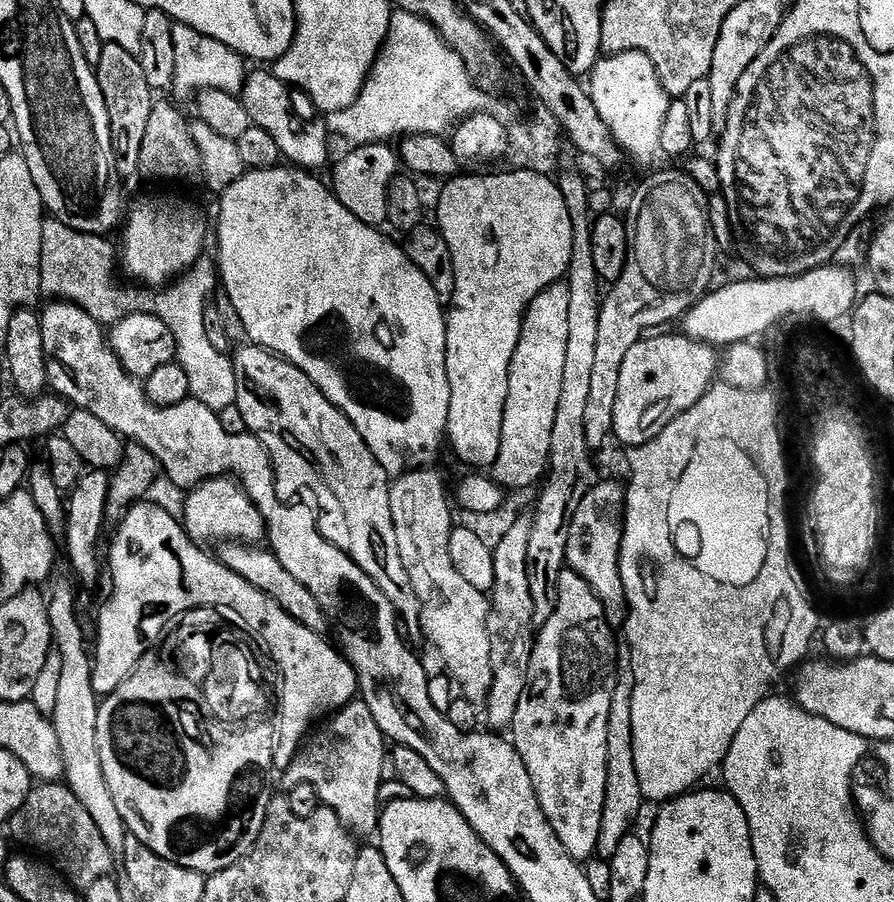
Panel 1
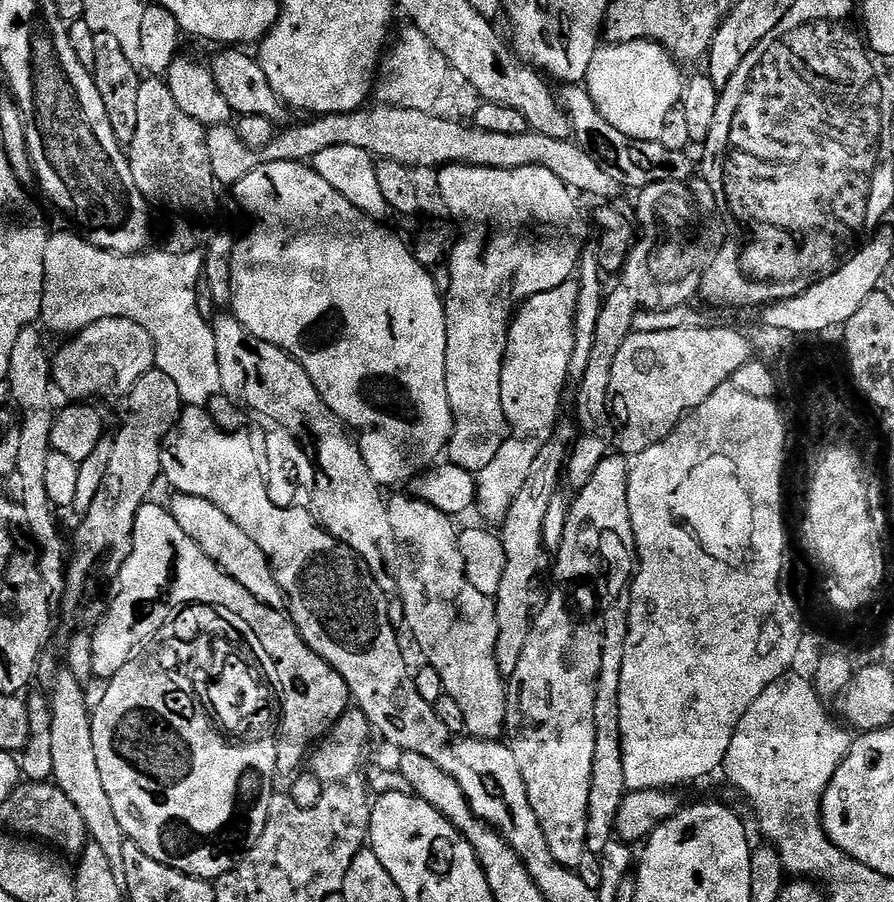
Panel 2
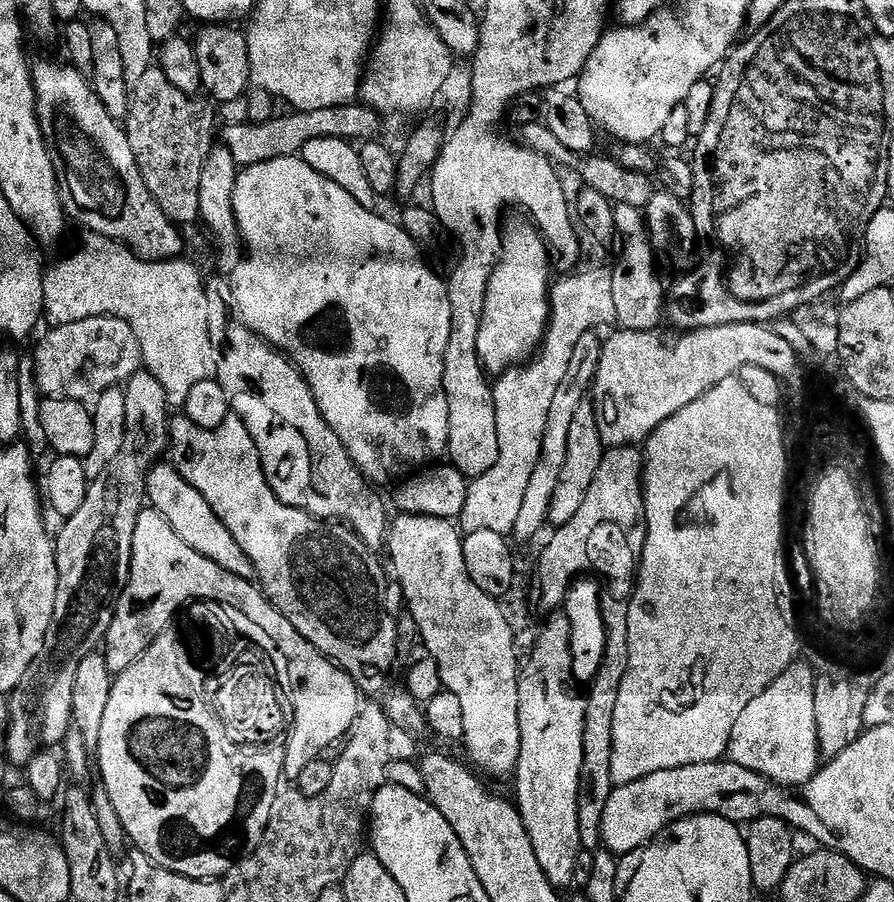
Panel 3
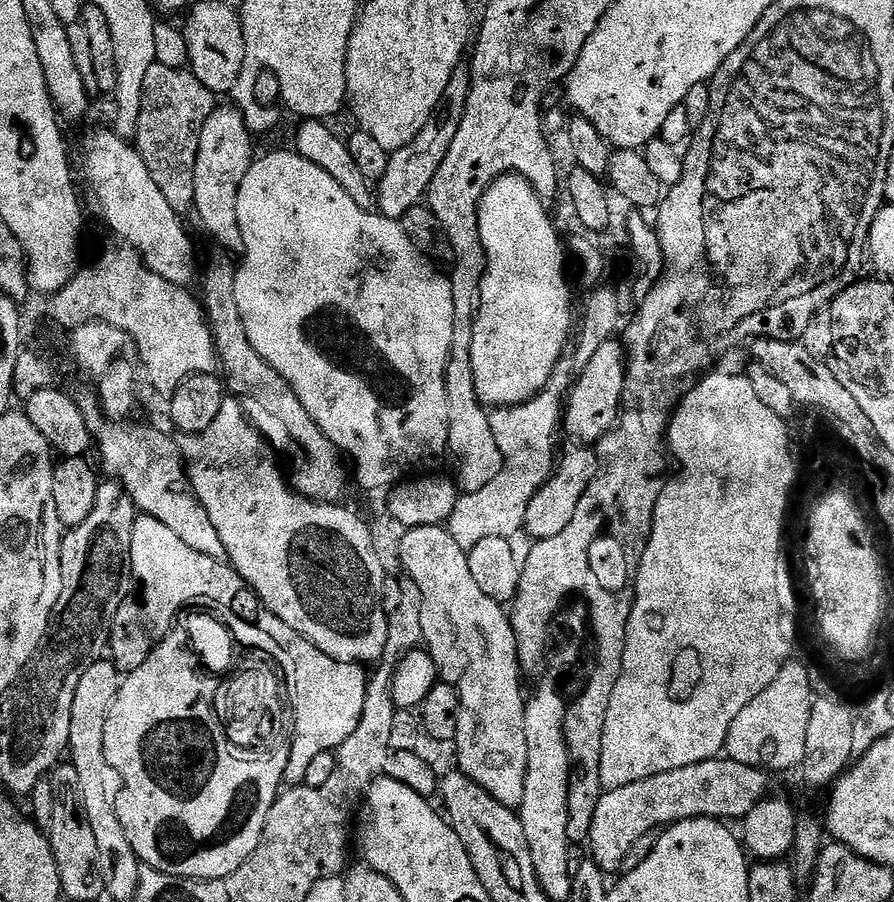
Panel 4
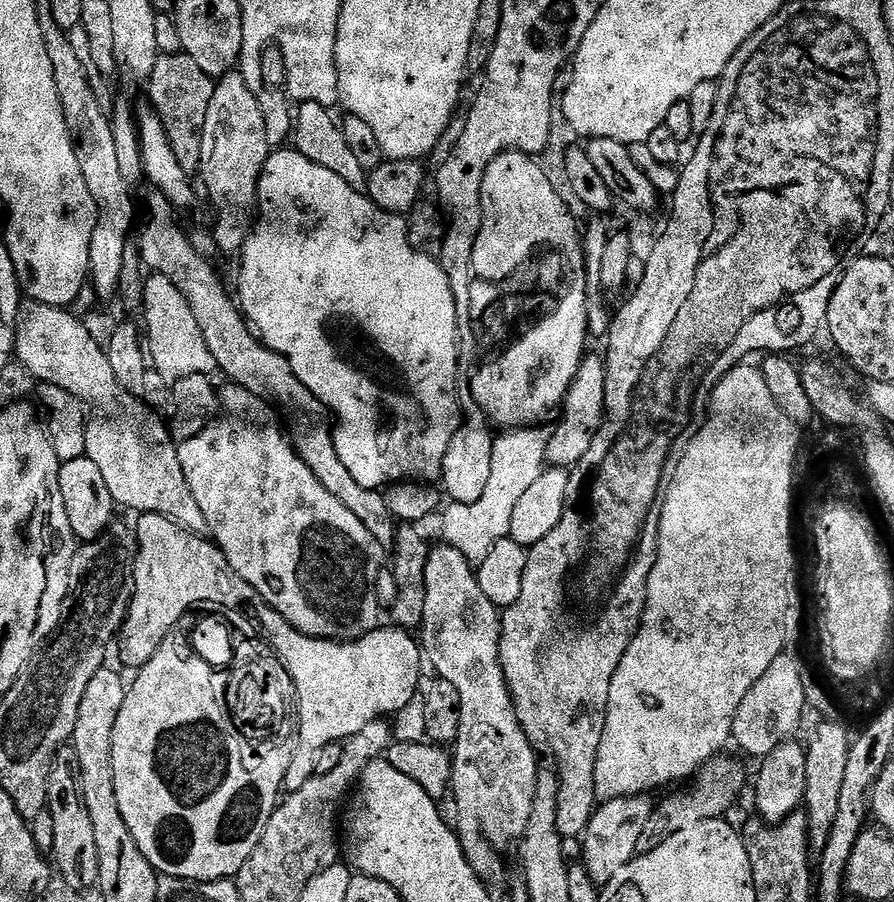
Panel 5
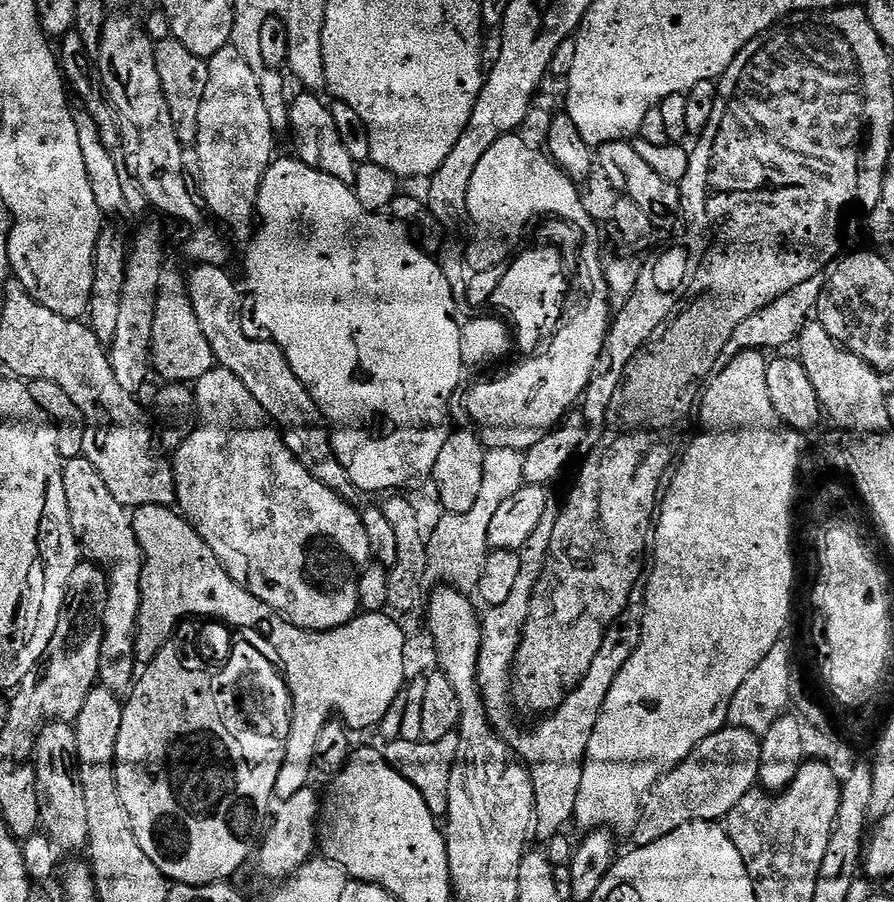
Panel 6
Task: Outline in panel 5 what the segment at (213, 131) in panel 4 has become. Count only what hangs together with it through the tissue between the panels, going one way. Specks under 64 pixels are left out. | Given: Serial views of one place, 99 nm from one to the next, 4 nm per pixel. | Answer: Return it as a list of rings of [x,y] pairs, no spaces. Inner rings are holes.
[[[233,70],[221,77],[210,106],[206,110],[204,128],[200,131],[200,167],[198,177],[216,215],[214,232],[219,239],[221,253],[237,255],[254,227],[256,184],[270,155],[266,125],[262,110],[247,79]]]

